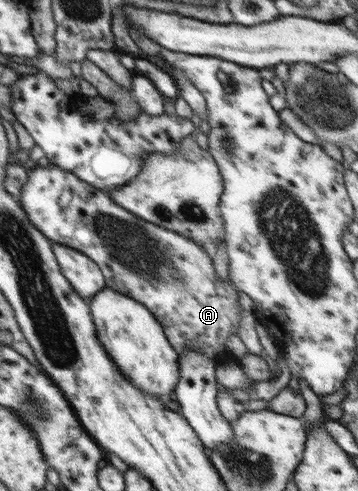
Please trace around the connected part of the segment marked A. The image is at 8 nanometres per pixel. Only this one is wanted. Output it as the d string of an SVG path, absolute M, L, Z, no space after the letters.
M41 162L38 167L27 168L28 177L22 186L20 198L26 215L52 244L75 248L89 259L95 260L105 276L106 287L123 295L137 299L150 308L165 328L166 337L178 351L179 356L186 354L186 348L198 348L203 356L217 360L219 354L228 351L225 342L231 334L238 334L242 307L238 303L238 291L231 282L218 279L210 258L199 244L185 235L147 222L147 219L127 211L110 195L88 182L83 182L78 175L63 170L50 162Z

